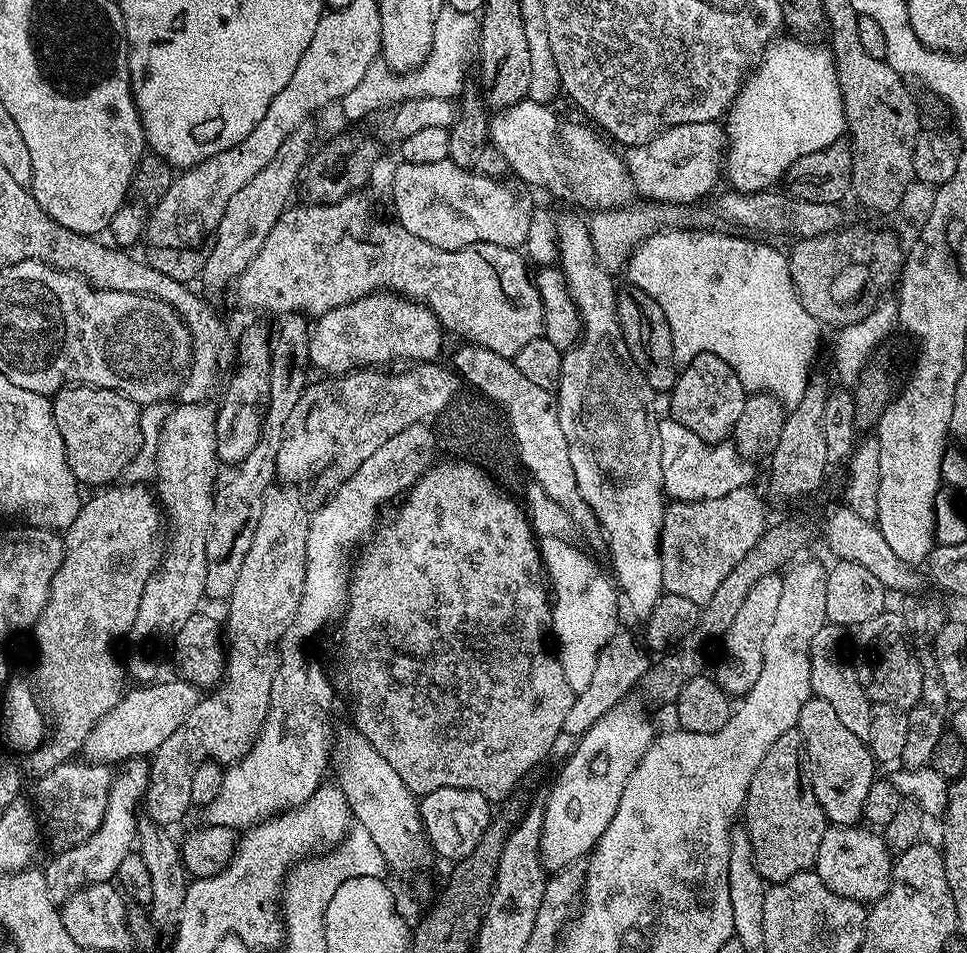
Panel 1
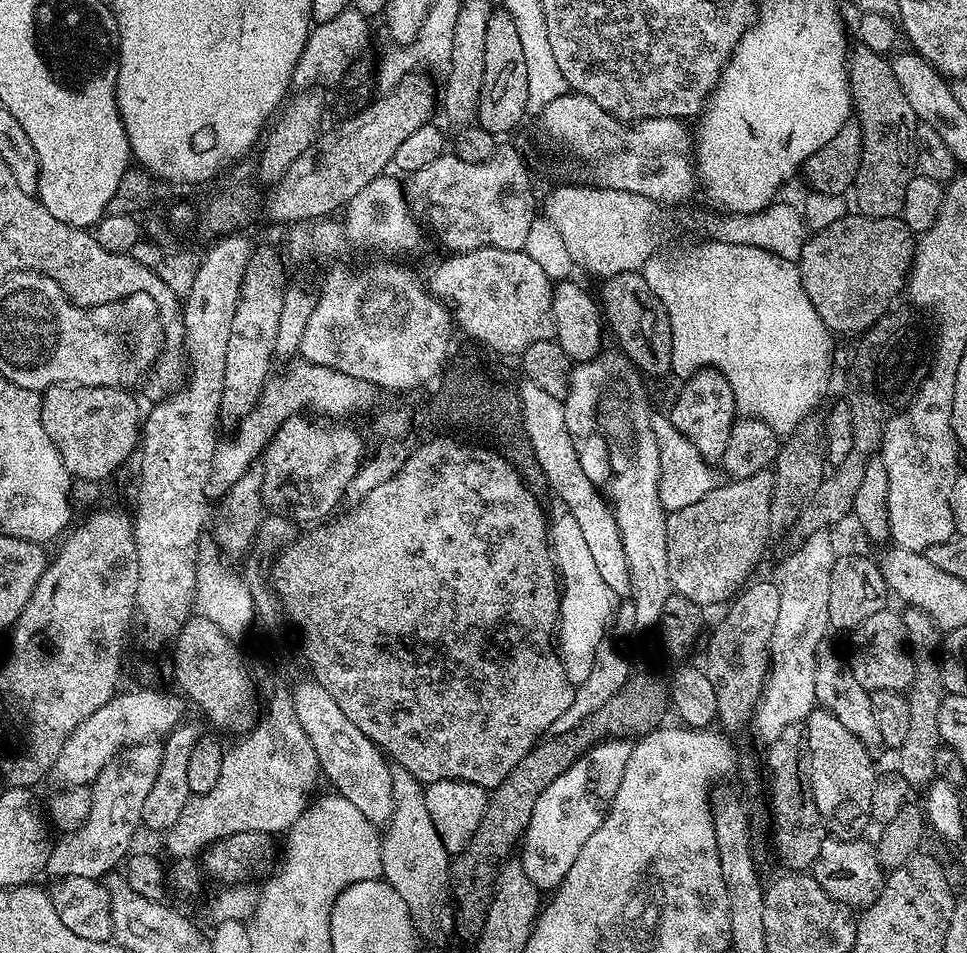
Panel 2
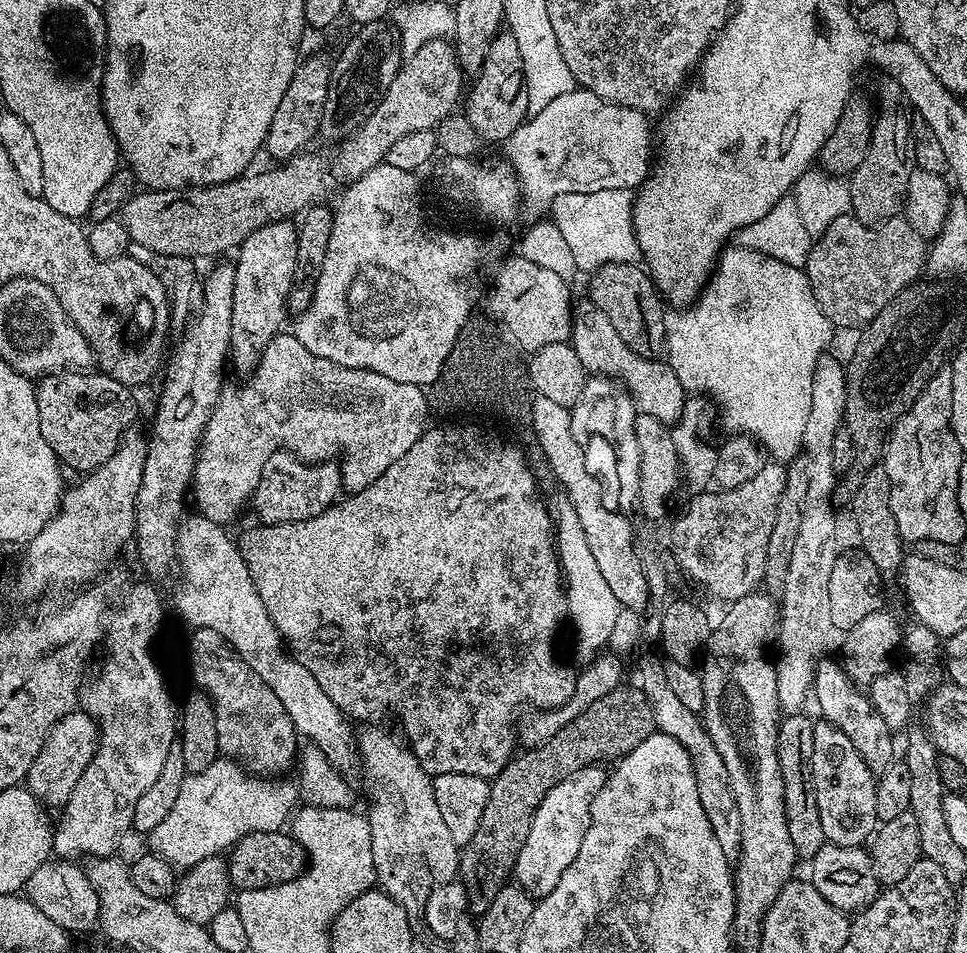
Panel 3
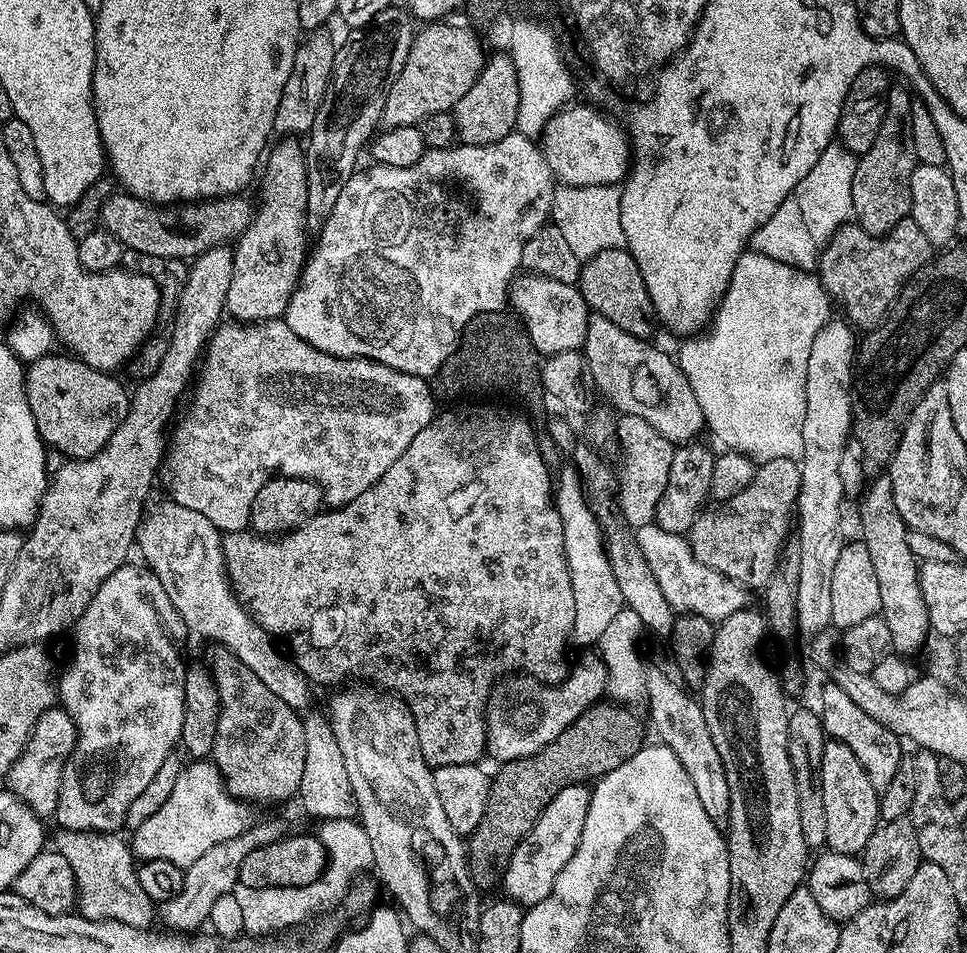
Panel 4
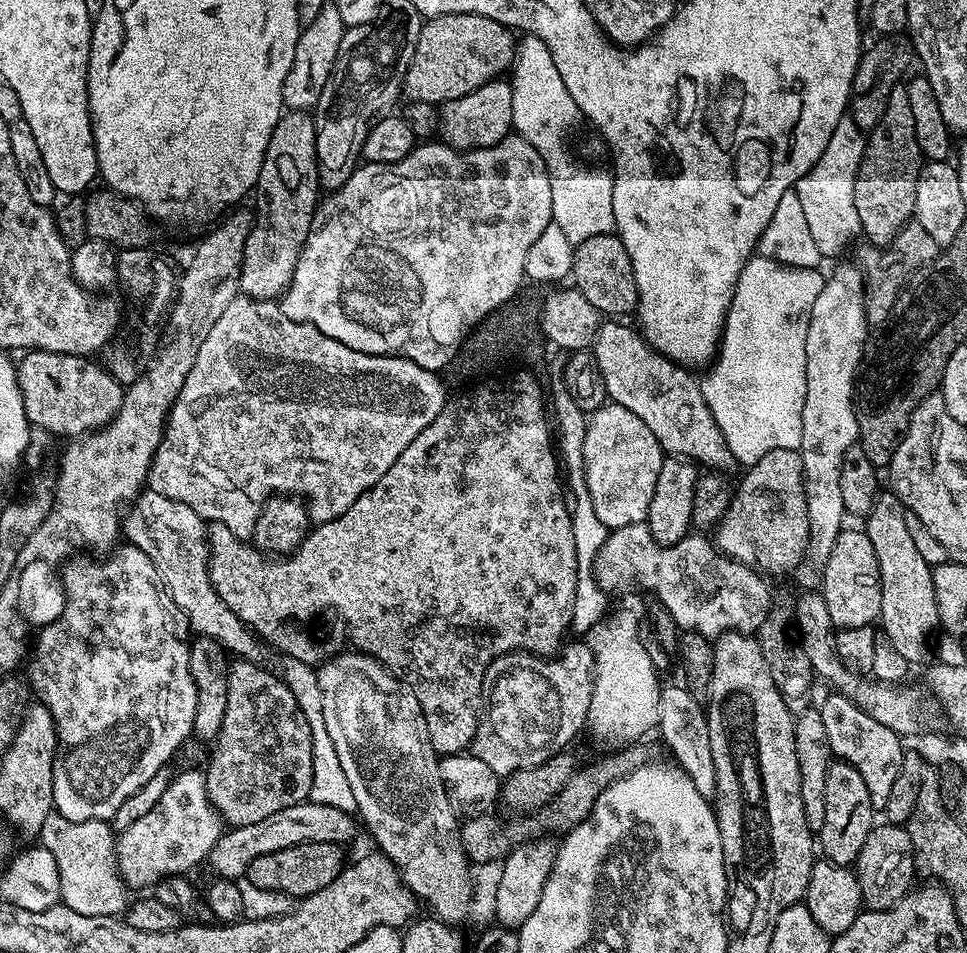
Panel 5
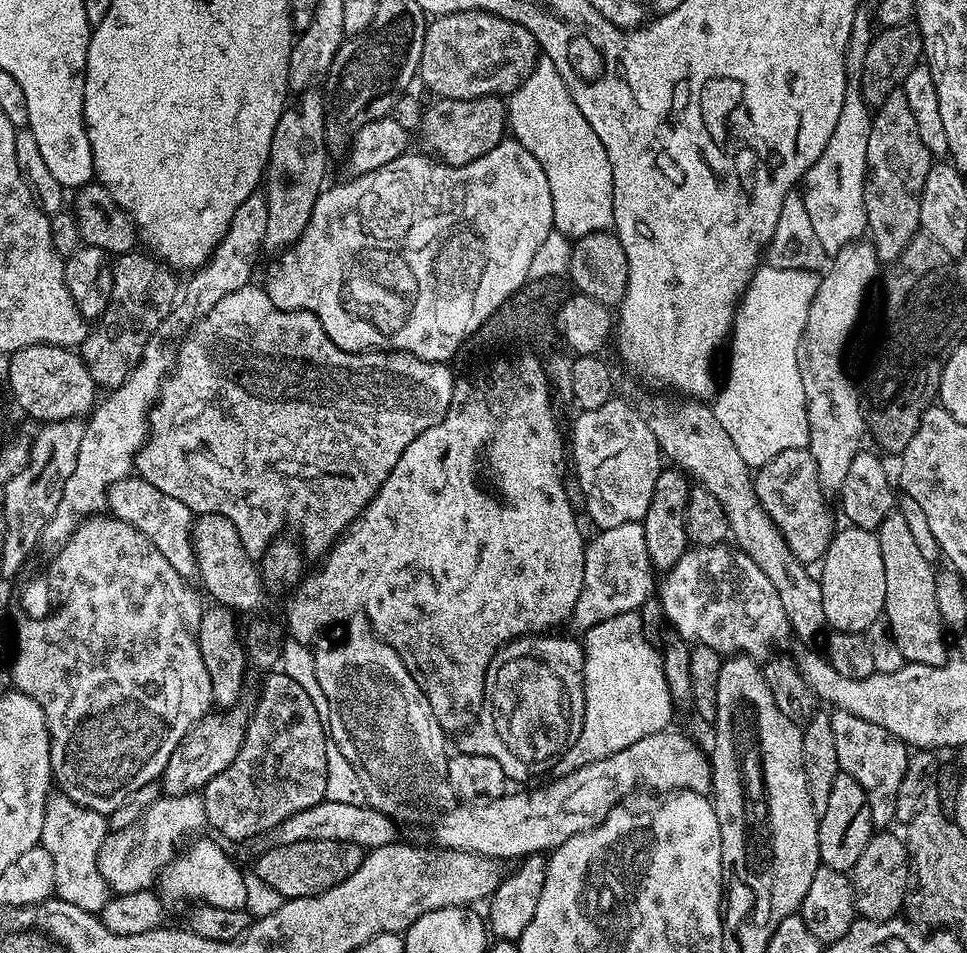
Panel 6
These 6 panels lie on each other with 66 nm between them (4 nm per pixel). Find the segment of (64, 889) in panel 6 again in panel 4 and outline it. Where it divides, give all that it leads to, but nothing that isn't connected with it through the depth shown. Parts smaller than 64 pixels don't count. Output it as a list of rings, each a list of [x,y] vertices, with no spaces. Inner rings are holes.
[[[57,831],[55,851],[70,862],[70,870],[74,870],[76,879],[76,894],[78,897],[79,915],[87,920],[117,920],[126,926],[148,930],[154,924],[154,901],[142,890],[136,877],[137,861],[127,839],[120,834],[101,834],[99,832],[65,832]]]

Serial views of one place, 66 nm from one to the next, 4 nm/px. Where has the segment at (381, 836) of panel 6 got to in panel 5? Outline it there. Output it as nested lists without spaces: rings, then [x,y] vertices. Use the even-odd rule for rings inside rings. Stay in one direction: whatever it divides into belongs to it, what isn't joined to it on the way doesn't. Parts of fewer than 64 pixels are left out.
[[[311,802],[286,806],[285,809],[275,811],[274,814],[260,822],[229,827],[212,847],[207,863],[212,864],[217,877],[229,882],[236,882],[247,873],[250,862],[254,862],[254,858],[262,858],[262,854],[274,854],[278,850],[286,850],[290,846],[313,844],[314,842],[347,845],[347,840],[352,840],[356,836],[355,823],[357,824],[357,821],[354,819],[353,813],[334,810],[334,806],[322,806]]]

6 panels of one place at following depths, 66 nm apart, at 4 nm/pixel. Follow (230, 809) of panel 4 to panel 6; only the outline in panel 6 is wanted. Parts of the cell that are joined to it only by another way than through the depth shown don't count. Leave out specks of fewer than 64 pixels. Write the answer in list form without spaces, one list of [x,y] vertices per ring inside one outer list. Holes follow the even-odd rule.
[[[199,795],[155,800],[134,822],[130,822],[130,826],[117,832],[109,831],[98,850],[96,865],[113,893],[151,889],[157,883],[160,871],[172,861],[181,845],[203,833],[200,831],[205,830],[206,825],[206,810]]]

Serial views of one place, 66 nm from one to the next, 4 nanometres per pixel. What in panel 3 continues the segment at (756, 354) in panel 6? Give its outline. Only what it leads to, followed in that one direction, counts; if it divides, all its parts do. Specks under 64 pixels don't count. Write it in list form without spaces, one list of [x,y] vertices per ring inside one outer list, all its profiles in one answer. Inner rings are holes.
[[[735,246],[725,247],[712,273],[712,279],[704,287],[695,304],[685,307],[683,310],[669,311],[664,317],[664,325],[666,326],[664,335],[666,363],[677,375],[685,393],[703,394],[714,401],[715,407],[718,409],[719,423],[722,425],[723,431],[725,428],[725,433],[752,437],[776,462],[791,462],[801,455],[806,434],[806,418],[810,418],[814,370],[818,366],[820,357],[829,351],[828,343],[831,342],[832,335],[834,335],[831,322],[826,318],[826,314],[822,314],[822,306],[818,306],[818,302],[814,298],[814,290],[810,286],[808,274],[804,268],[786,266],[786,262],[778,262],[778,258],[766,258],[766,254],[758,254],[758,250],[746,250]]]

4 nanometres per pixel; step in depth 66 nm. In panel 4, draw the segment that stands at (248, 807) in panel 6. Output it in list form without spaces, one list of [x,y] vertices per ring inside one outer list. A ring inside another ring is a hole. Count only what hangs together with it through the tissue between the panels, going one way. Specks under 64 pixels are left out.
[[[220,644],[209,645],[207,667],[215,679],[219,692],[219,720],[211,759],[223,776],[228,794],[247,804],[274,804],[299,793],[306,764],[305,721],[299,711],[289,706],[282,698],[270,693],[248,666]]]

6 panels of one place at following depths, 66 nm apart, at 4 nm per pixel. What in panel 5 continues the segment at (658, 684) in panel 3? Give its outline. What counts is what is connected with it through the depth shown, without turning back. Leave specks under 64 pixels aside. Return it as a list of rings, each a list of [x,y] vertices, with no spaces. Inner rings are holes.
[[[665,685],[659,696],[659,722],[657,724],[658,732],[661,732],[667,746],[670,748],[673,756],[677,759],[677,765],[688,775],[689,783],[692,783],[696,790],[703,797],[713,799],[716,795],[717,774],[714,770],[714,756],[710,745],[710,732],[707,709],[703,703],[693,695],[690,695],[688,689],[683,685],[677,686]]]

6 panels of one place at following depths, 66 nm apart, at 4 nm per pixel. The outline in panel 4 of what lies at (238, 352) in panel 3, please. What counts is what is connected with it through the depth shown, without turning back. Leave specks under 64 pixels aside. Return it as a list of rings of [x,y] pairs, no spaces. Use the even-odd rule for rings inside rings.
[[[284,138],[281,141],[281,144],[271,145],[262,164],[264,185],[260,188],[260,200],[264,205],[255,209],[250,226],[246,226],[232,248],[226,312],[236,322],[259,322],[283,317],[300,282],[300,273],[304,270],[304,262],[310,251],[306,152],[299,139]]]

